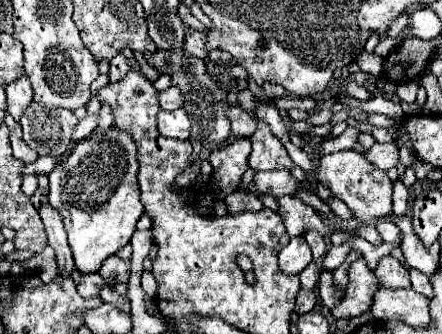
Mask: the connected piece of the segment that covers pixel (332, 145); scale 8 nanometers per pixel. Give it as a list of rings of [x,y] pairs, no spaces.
[[[347,128],[341,136],[333,138],[333,140],[325,140],[321,146],[317,146],[315,154],[323,156],[323,154],[331,154],[331,152],[339,152],[339,150],[351,150],[357,142],[359,130],[357,128]]]

